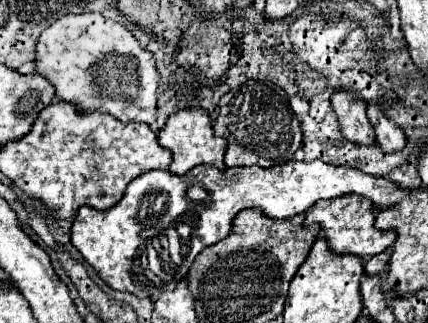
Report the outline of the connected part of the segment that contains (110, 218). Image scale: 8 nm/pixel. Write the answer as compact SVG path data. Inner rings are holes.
M290 160L270 168L258 168L258 166L240 168L238 166L238 168L216 170L214 166L206 166L206 168L194 168L184 176L174 176L168 170L150 170L142 174L140 178L134 178L128 184L124 198L110 210L100 212L90 206L82 206L74 218L70 242L112 290L130 292L138 298L144 298L144 296L150 298L154 294L158 296L162 290L174 290L174 286L180 280L184 280L184 276L188 274L194 258L206 246L216 244L228 236L230 224L240 210L260 208L262 214L268 218L290 218L296 214L304 214L312 204L316 204L322 198L334 198L344 194L366 196L372 200L376 210L384 210L390 206L398 206L398 202L402 202L410 194L410 190L400 188L396 182L392 182L386 176L378 178L378 176L354 170L350 166L324 164L322 160L312 160L312 162ZM194 186L206 190L206 194L192 200L188 194Z

